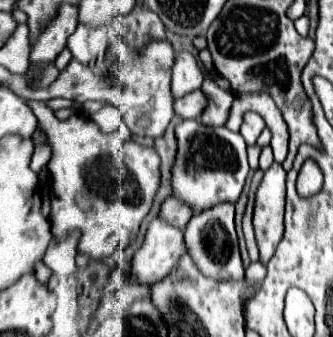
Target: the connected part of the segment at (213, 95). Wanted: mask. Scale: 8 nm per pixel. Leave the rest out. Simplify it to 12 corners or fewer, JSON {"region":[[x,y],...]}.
{"region":[[214,70],[202,90],[208,106],[200,118],[204,126],[224,126],[230,116],[232,92],[214,84]]}

